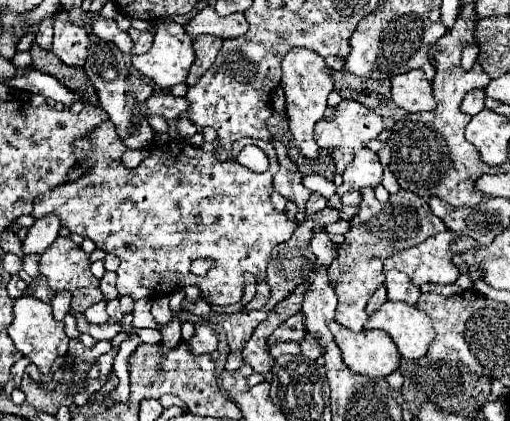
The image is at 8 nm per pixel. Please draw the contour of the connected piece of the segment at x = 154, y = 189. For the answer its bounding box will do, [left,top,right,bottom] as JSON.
[31,121,297,305]

